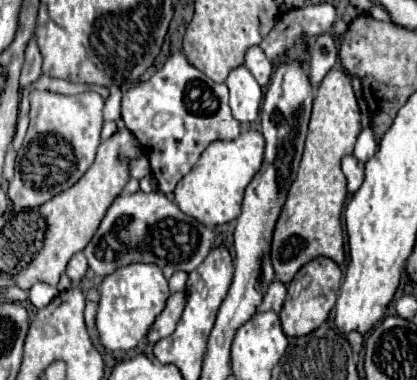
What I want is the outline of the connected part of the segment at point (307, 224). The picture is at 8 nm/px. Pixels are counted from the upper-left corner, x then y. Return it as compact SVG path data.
M333 68L317 88L301 166L275 224L271 242L271 264L275 268L273 280L289 284L303 264L319 256L327 256L337 264L345 260L341 210L347 198L347 182L341 172L341 158L353 152L357 134L361 132L359 118L361 112L349 76L343 70Z

